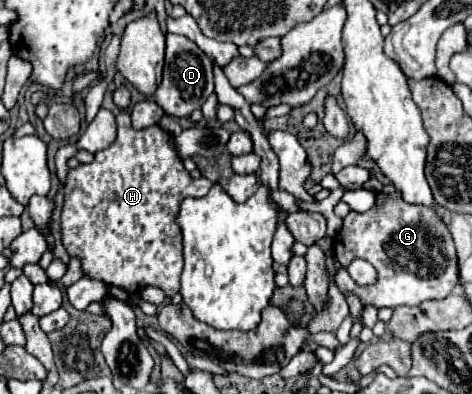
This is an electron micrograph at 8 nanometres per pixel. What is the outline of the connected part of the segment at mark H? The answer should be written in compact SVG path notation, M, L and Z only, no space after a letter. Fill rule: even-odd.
M120 112L116 122L116 140L106 150L96 152L94 162L80 164L68 172L60 224L62 244L72 258L80 258L82 272L88 278L104 280L106 286L116 286L130 294L140 292L146 286L156 286L168 298L172 298L180 290L182 272L182 230L176 224L178 204L188 196L206 196L212 188L212 182L204 176L200 180L190 178L174 148L174 138L160 126L154 124L146 130L134 130L130 126L128 112Z

